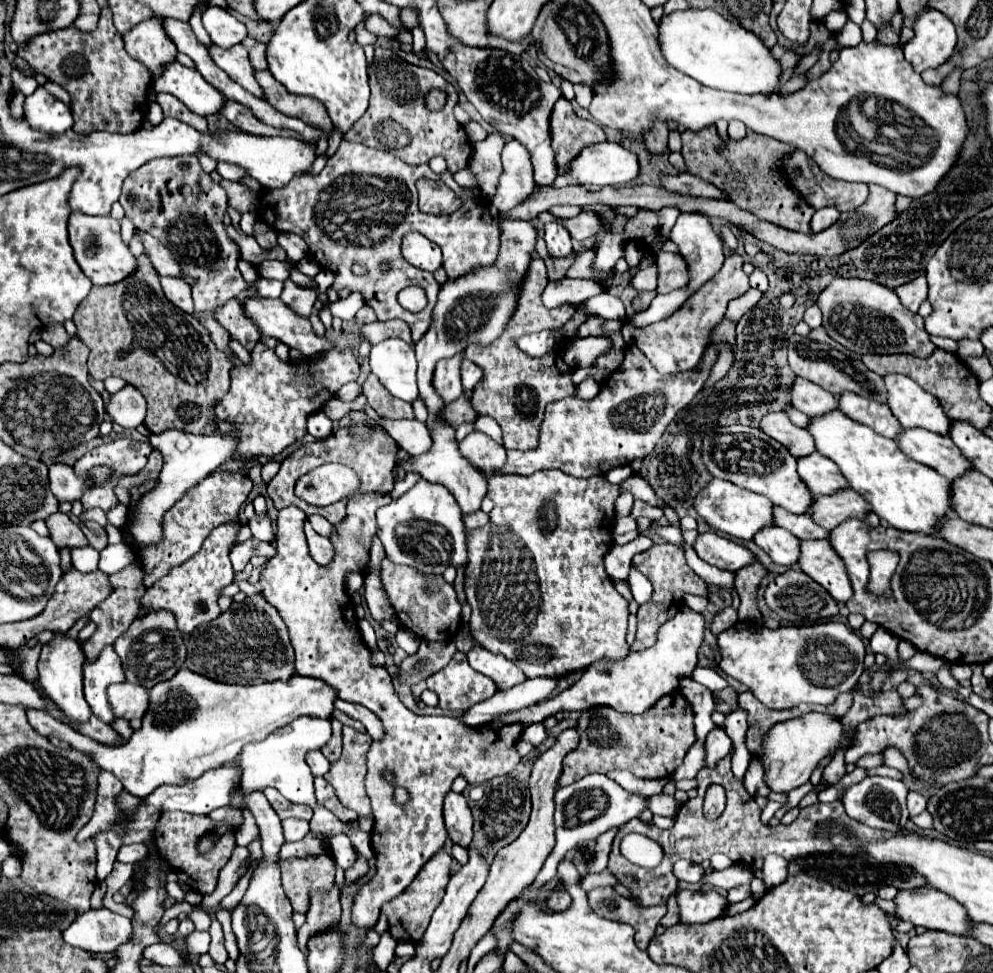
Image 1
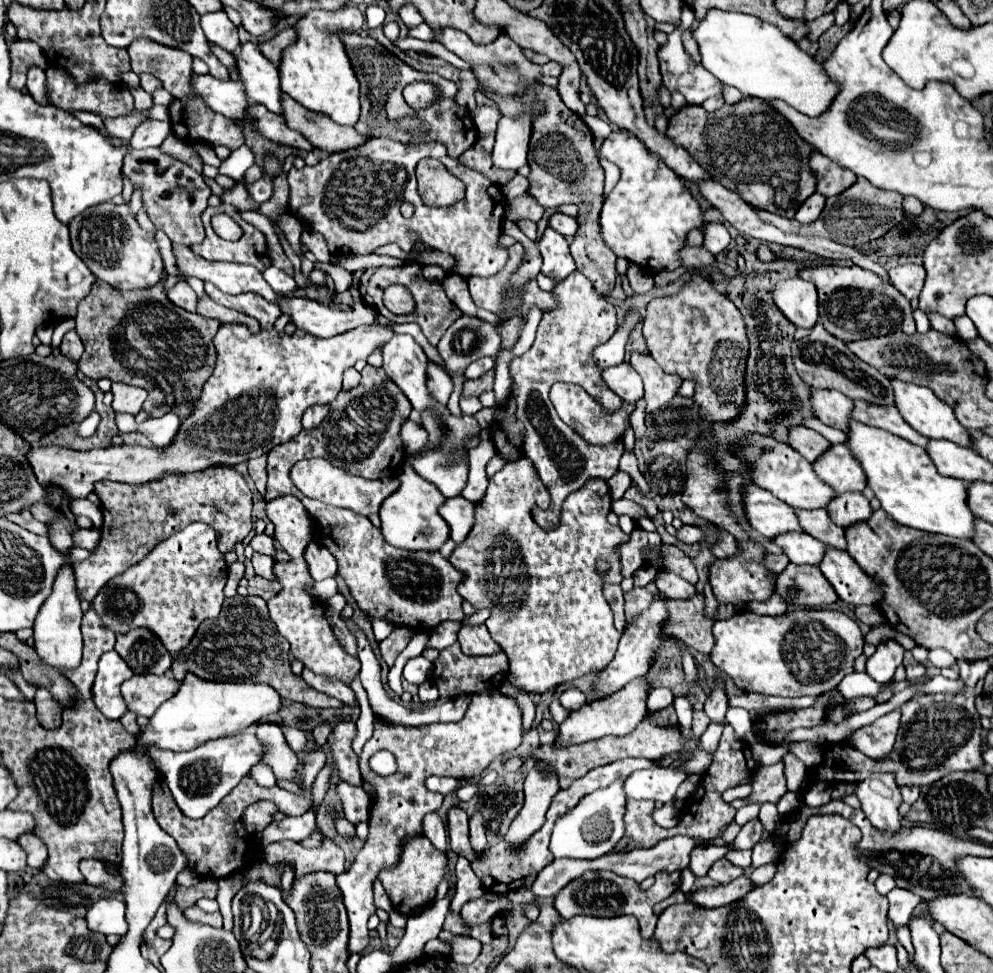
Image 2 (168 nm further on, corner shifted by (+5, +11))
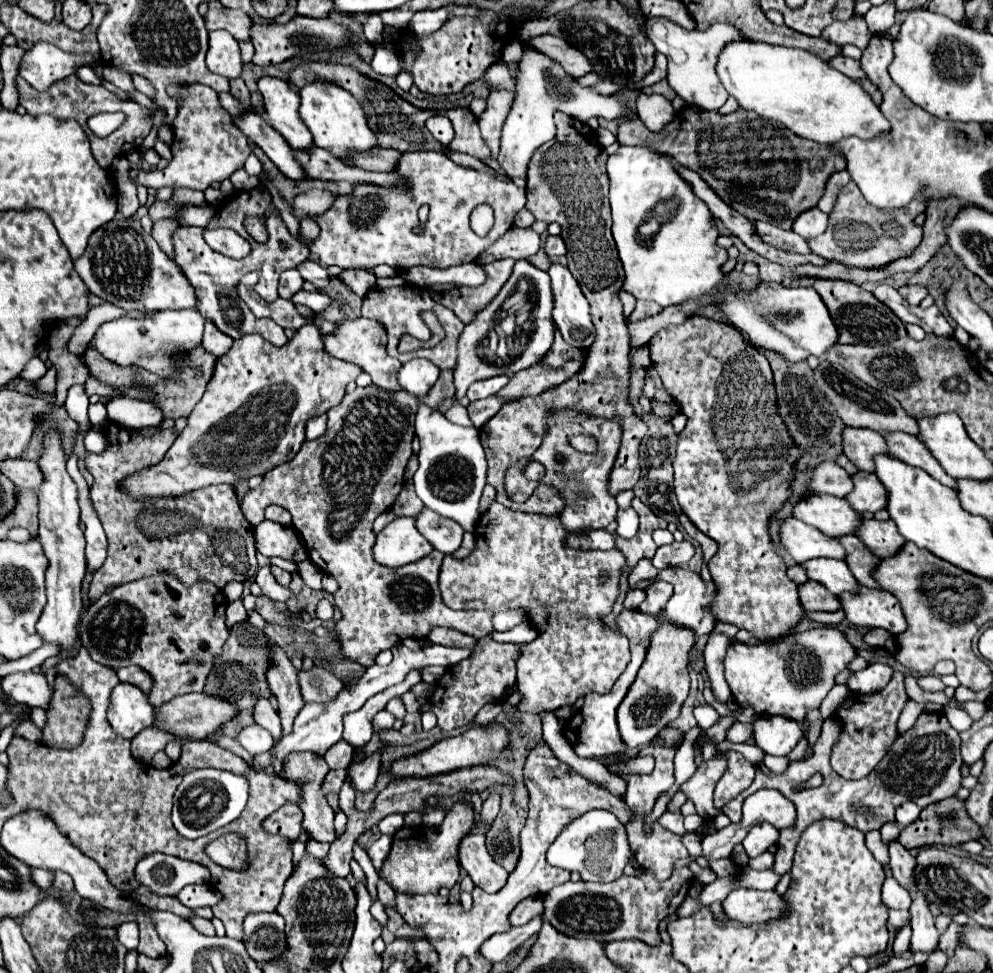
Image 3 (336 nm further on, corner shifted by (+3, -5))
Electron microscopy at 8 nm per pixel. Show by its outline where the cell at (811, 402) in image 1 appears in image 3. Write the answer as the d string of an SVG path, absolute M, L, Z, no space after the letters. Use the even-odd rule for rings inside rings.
M844 426L842 430L842 450L844 454L860 468L874 472L874 456L878 452L886 454L884 438L870 428L852 428Z

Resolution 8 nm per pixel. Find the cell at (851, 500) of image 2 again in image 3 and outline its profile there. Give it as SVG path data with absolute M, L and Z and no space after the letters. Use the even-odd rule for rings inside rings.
M862 518L856 536L878 558L894 554L904 544L904 540L902 540L902 536L898 536L898 530L894 528L892 520L878 522L874 518L870 518L870 520Z

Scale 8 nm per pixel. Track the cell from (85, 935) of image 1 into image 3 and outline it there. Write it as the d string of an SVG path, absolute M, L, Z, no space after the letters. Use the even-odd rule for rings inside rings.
M124 922L116 926L118 940L126 946L126 950L136 950L138 946L138 924L136 922Z

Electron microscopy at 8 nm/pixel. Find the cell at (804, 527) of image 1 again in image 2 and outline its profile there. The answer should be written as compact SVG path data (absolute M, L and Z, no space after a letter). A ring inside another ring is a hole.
M796 510L796 516L802 524L802 528L818 538L820 542L846 550L846 540L844 540L844 528L836 526L826 510Z

